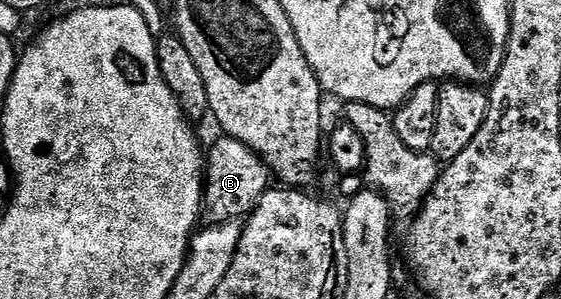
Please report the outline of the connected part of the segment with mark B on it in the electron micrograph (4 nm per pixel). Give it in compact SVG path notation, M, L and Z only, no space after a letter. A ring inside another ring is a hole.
M218 136L204 154L204 218L207 223L245 219L267 190L271 189L272 175L262 158L240 140Z

